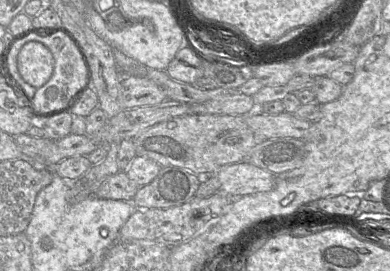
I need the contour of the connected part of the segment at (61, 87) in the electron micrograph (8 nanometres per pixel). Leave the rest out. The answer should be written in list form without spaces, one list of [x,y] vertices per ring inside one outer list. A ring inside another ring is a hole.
[[[57,32],[51,36],[40,36],[37,34],[28,35],[27,43],[38,41],[46,45],[52,52],[55,66],[50,80],[38,88],[33,99],[34,112],[37,115],[43,115],[48,112],[60,110],[64,107],[70,98],[86,83],[86,70],[88,68],[83,53],[76,41],[63,32]]]

